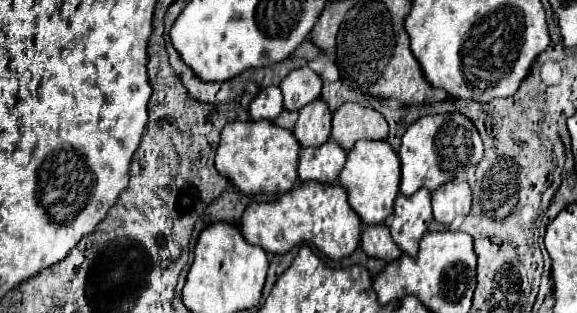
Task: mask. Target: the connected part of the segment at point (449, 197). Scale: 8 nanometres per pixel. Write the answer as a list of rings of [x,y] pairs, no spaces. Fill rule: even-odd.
[[[446,182],[432,192],[432,208],[434,220],[440,224],[450,224],[458,214],[470,212],[470,186],[466,182]]]

